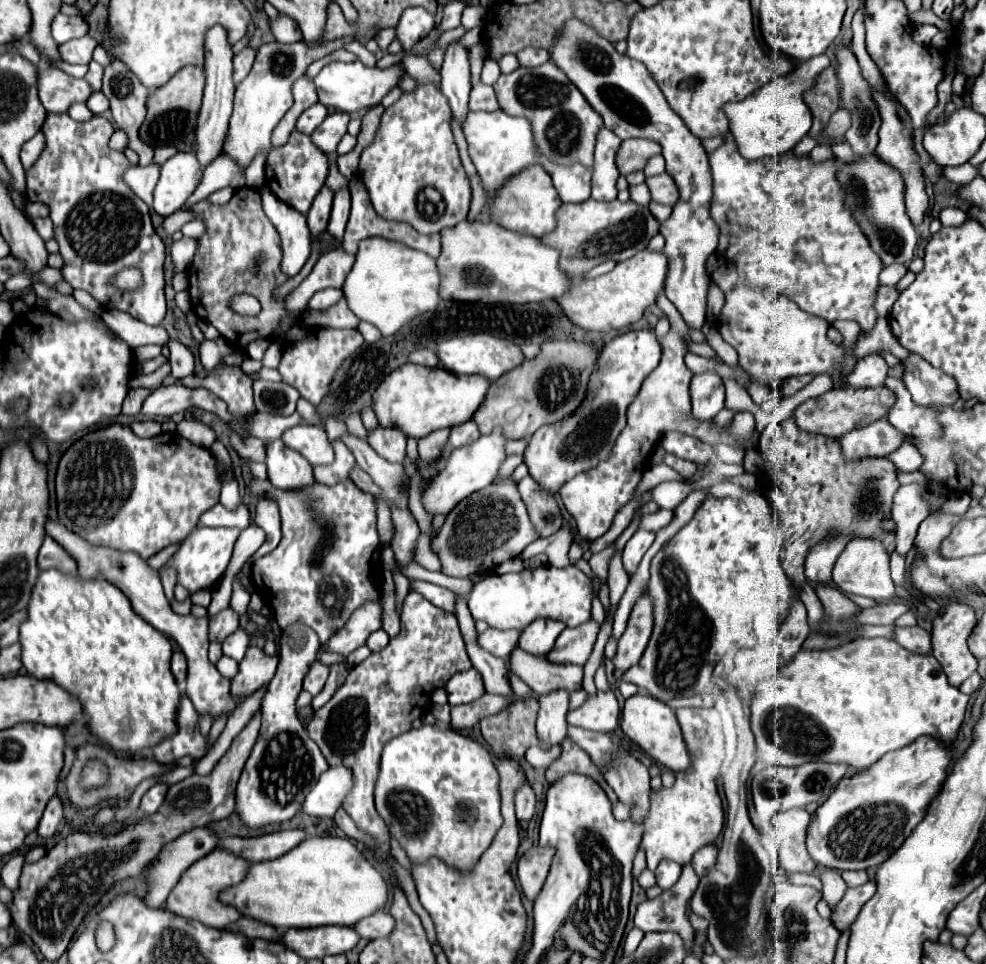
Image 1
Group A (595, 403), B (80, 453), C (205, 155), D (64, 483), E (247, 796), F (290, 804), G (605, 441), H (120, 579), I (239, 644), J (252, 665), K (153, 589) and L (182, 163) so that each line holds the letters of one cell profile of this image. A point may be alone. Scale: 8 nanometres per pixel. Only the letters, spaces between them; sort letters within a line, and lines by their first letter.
A G
B D
C
E F
H K
I
J
L

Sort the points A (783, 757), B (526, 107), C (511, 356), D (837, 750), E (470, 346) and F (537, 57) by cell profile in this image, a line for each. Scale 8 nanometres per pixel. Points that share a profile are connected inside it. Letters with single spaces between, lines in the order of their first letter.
A D
B
C E
F

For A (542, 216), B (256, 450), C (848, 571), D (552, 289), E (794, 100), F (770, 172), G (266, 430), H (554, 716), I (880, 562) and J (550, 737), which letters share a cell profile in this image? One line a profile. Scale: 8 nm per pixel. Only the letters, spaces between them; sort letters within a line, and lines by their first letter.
A
B
C I
D
E
F
G
H J

